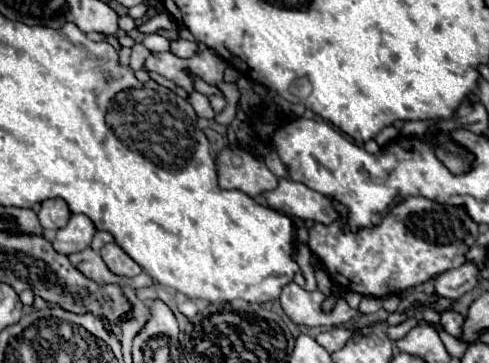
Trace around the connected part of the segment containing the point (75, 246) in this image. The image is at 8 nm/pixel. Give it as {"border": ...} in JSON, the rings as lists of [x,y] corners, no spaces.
{"border":[[[72,215],[68,225],[56,231],[52,245],[58,253],[72,255],[72,253],[84,251],[90,245],[94,233],[96,233],[96,227],[86,215]]]}

